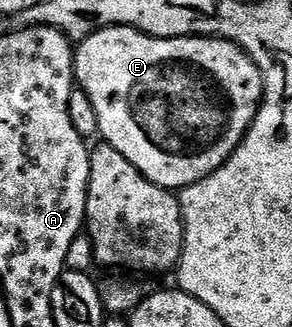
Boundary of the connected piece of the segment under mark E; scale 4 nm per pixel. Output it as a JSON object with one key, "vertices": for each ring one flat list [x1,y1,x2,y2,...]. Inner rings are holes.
{"vertices":[[106,27,95,31,88,39,82,40,75,47,75,82,78,90,89,93,89,101,93,101,93,109,97,109,99,122,99,135,102,142,108,143,121,157,125,157,136,169,142,173,149,182,158,187,164,187,172,193,193,185,205,177,209,177,221,165,229,161,245,136,247,130,259,112,259,105,263,102,263,73,236,43,230,39,218,37,184,37,181,39,158,39,152,35,141,33,132,27]]}

